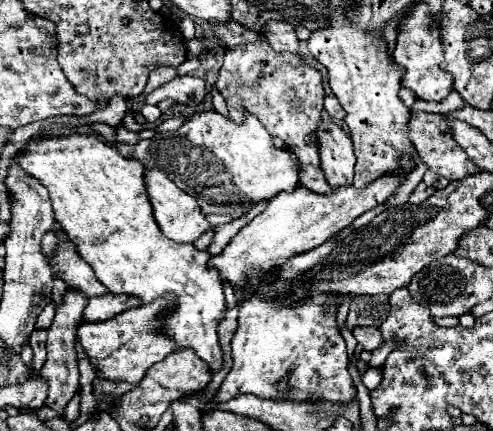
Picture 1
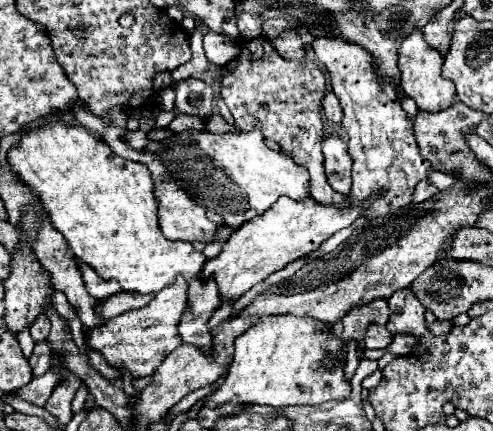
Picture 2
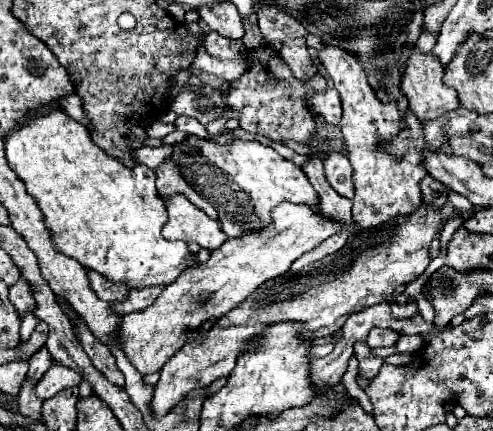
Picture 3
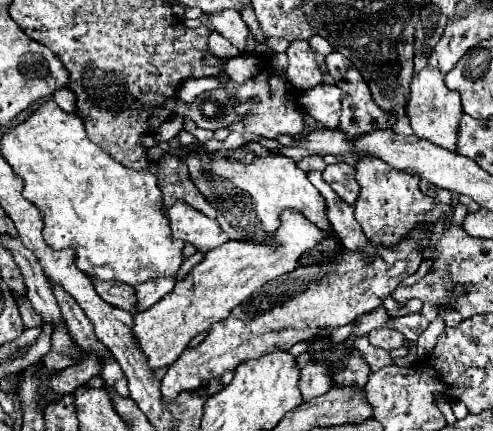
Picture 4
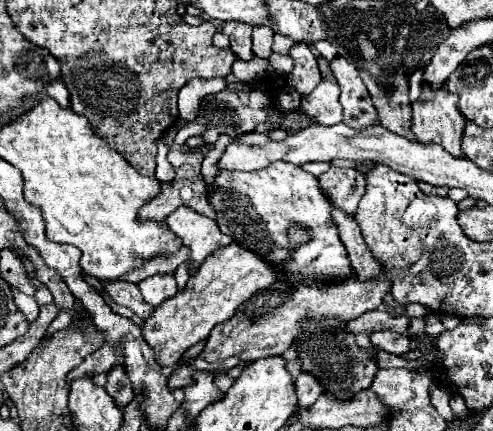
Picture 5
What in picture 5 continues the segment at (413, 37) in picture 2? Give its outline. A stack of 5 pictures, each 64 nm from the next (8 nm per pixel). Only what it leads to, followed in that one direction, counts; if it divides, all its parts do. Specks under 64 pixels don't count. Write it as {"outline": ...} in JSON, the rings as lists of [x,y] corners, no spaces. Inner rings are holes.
{"outline":[[[422,82],[422,94],[416,102],[412,102],[412,132],[416,140],[436,142],[448,152],[452,152],[452,156],[464,156],[460,150],[460,136],[464,132],[466,120],[458,110],[458,98],[460,98],[458,94],[448,92],[448,88],[444,86],[432,88],[432,84]]]}

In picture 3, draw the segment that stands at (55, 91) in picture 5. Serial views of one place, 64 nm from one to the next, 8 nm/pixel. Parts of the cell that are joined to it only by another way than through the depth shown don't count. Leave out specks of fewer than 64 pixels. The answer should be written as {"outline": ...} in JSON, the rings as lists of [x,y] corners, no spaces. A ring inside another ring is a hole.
{"outline":[[[76,94],[68,96],[68,100],[64,100],[64,104],[60,104],[60,106],[64,108],[64,112],[66,112],[70,118],[78,120],[78,122],[84,124],[84,126],[90,124],[90,120],[88,120],[88,116],[86,116],[86,112],[84,112],[84,108],[82,108],[82,102],[80,102],[80,98],[78,98]]]}

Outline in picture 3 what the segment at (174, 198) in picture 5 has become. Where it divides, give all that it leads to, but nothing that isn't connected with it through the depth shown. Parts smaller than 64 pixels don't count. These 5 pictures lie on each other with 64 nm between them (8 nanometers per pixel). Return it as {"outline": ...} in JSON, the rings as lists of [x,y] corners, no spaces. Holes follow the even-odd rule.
{"outline":[[[164,162],[158,170],[156,170],[156,188],[162,196],[172,196],[172,194],[184,194],[194,206],[198,206],[200,210],[204,210],[210,218],[216,218],[216,210],[212,210],[212,206],[208,202],[202,202],[202,196],[198,196],[180,176],[180,170],[176,164],[172,162]]]}

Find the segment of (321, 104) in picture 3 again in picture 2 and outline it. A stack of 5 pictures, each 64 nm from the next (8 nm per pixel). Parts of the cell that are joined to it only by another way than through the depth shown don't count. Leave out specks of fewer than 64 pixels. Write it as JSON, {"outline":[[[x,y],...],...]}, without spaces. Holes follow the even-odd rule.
{"outline":[[[332,91],[324,96],[324,114],[330,122],[342,121],[342,107],[336,98],[336,94]]]}

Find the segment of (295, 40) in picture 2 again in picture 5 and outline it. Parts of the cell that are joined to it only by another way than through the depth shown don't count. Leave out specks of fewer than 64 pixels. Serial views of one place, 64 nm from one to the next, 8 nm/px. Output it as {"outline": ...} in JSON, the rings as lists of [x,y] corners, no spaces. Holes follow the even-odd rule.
{"outline":[[[298,42],[290,48],[288,54],[294,60],[294,68],[286,76],[286,84],[300,94],[312,92],[312,88],[316,88],[316,84],[320,82],[320,70],[310,46],[304,42]]]}

